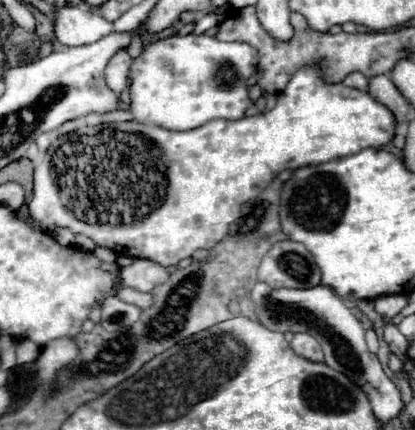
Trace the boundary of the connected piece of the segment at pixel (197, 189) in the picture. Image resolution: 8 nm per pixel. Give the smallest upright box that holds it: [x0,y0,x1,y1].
[28,64,396,266]

